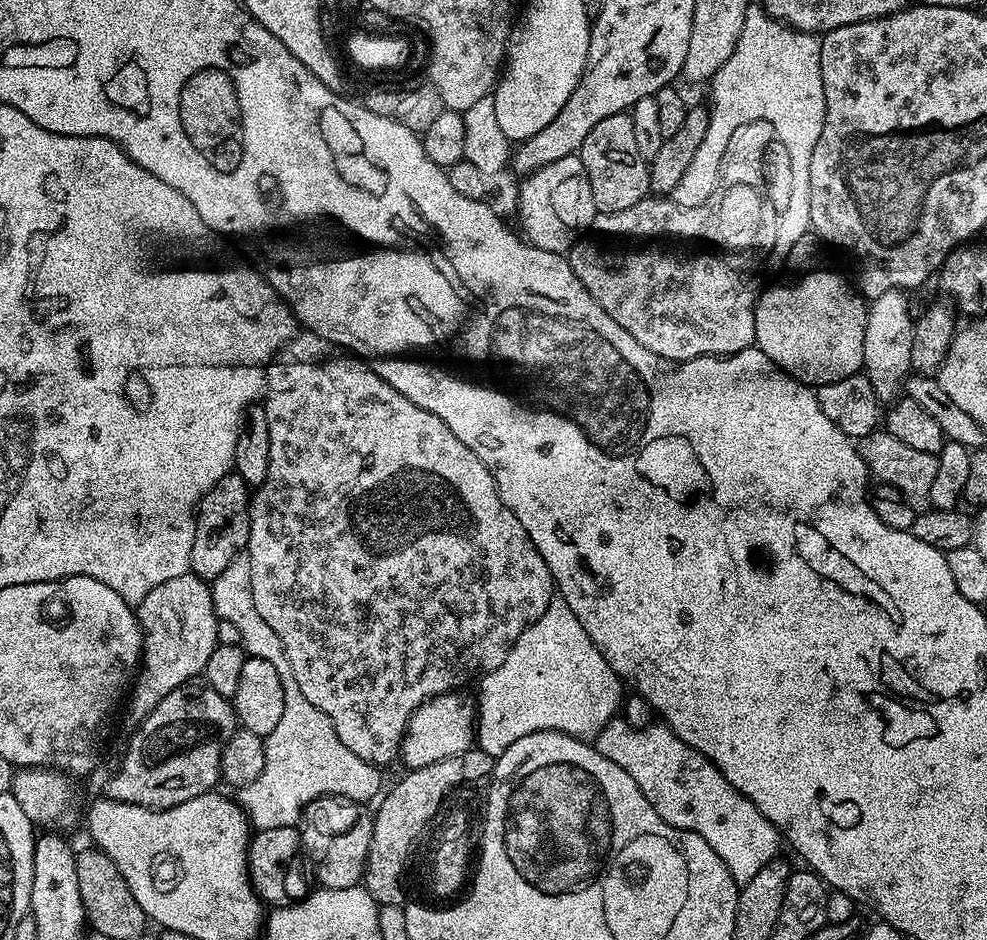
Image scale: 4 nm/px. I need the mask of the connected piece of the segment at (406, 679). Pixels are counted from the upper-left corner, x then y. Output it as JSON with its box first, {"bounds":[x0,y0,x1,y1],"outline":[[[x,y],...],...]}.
{"bounds":[246,330,554,766],"outline":[[[307,330],[301,331],[293,336],[267,365],[267,388],[268,397],[263,397],[262,403],[266,410],[266,422],[270,425],[270,466],[266,470],[264,481],[251,493],[248,505],[250,538],[246,553],[250,558],[251,589],[254,594],[255,607],[258,609],[258,614],[262,614],[262,619],[269,624],[270,630],[274,630],[274,634],[278,634],[278,639],[282,642],[282,650],[286,650],[286,659],[290,662],[290,670],[294,670],[294,679],[298,681],[298,690],[302,690],[302,695],[313,706],[318,706],[318,710],[322,710],[322,714],[326,714],[326,718],[330,718],[338,738],[342,738],[342,744],[349,747],[350,750],[354,750],[354,754],[358,754],[358,758],[377,766],[385,766],[384,764],[388,764],[392,759],[397,759],[400,756],[400,746],[404,739],[404,733],[408,730],[408,719],[424,703],[433,700],[435,696],[463,689],[463,684],[470,683],[472,679],[475,681],[477,678],[483,677],[485,672],[498,670],[498,666],[502,666],[502,662],[506,662],[506,654],[510,654],[510,650],[514,646],[514,642],[518,642],[522,630],[526,630],[534,622],[538,622],[538,618],[542,618],[542,614],[546,614],[546,606],[550,606],[550,602],[554,598],[554,581],[542,554],[538,554],[534,542],[530,542],[530,534],[526,534],[522,522],[518,522],[518,518],[514,518],[514,514],[508,509],[506,502],[502,502],[502,498],[498,494],[498,486],[494,482],[490,470],[482,462],[482,458],[478,458],[478,454],[474,454],[474,450],[470,450],[470,446],[462,446],[462,442],[458,442],[458,438],[454,438],[450,426],[446,426],[446,422],[442,422],[442,418],[430,414],[430,410],[422,410],[422,406],[414,406],[414,402],[410,402],[410,398],[398,394],[398,390],[394,390],[394,386],[390,386],[381,376],[374,374],[371,367],[359,356],[338,350],[335,344],[331,344],[329,340],[318,334]]]}

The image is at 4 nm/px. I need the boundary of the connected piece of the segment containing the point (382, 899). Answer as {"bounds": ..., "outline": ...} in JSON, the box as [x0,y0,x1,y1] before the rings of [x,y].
{"bounds":[363,746,495,905],"outline":[[[474,746],[453,758],[443,759],[442,762],[431,763],[430,766],[409,769],[397,783],[394,782],[389,790],[385,803],[374,813],[370,854],[367,855],[367,866],[363,885],[377,903],[381,905],[398,905],[398,872],[404,864],[408,842],[424,824],[424,820],[434,812],[436,804],[444,796],[448,788],[457,791],[462,784],[478,782],[487,779],[493,770],[495,757],[486,754],[478,746]]]}

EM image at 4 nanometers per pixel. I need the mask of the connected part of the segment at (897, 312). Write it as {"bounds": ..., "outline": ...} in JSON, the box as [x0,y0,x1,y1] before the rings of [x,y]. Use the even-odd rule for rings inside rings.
{"bounds":[863,290,913,402],"outline":[[[893,290],[881,296],[871,297],[866,318],[866,342],[864,343],[863,375],[874,386],[874,394],[882,402],[892,402],[901,395],[902,385],[912,372],[913,313],[908,313],[908,300],[903,291]]]}

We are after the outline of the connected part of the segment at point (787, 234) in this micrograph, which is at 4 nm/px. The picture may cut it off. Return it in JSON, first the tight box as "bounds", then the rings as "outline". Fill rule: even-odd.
{"bounds":[670,10,826,242],"outline":[[[749,10],[746,18],[742,22],[742,34],[738,38],[738,46],[734,46],[734,54],[730,54],[730,58],[726,58],[726,66],[722,66],[722,70],[718,70],[718,74],[714,74],[710,81],[712,87],[712,104],[708,108],[708,117],[710,118],[710,126],[706,126],[706,138],[702,138],[702,146],[698,146],[698,150],[694,153],[694,158],[690,162],[690,167],[682,174],[678,184],[674,186],[674,190],[670,194],[670,198],[678,206],[694,206],[700,203],[709,195],[709,191],[713,189],[714,181],[716,178],[716,165],[720,161],[721,151],[724,149],[725,141],[728,141],[730,134],[734,134],[739,129],[743,121],[750,119],[766,119],[774,122],[778,127],[780,136],[787,143],[789,150],[792,153],[793,161],[793,185],[794,188],[790,190],[790,198],[788,202],[788,212],[785,212],[785,222],[783,222],[782,237],[785,241],[791,242],[801,234],[807,233],[811,229],[812,223],[810,222],[810,154],[814,154],[814,146],[818,146],[818,138],[822,134],[822,126],[826,118],[826,94],[822,90],[822,66],[820,65],[820,40],[817,39],[813,33],[798,32],[795,28],[790,28],[786,24],[781,24],[779,20],[775,20],[773,16],[768,15],[763,10]]]}

